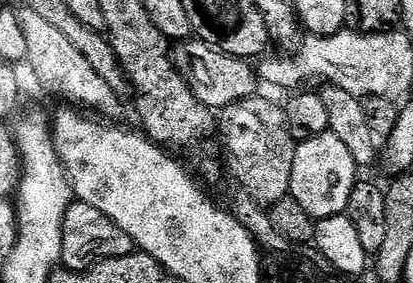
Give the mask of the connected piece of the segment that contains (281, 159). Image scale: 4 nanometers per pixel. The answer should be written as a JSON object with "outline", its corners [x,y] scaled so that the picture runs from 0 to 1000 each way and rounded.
{"outline":[[[615,343],[581,350],[530,392],[530,477],[540,495],[540,534],[554,544],[550,590],[564,601],[569,629],[584,643],[581,671],[632,731],[661,731],[666,710],[700,689],[705,654],[705,583],[714,583],[719,495],[705,484],[695,442],[688,375],[651,350]]]}

